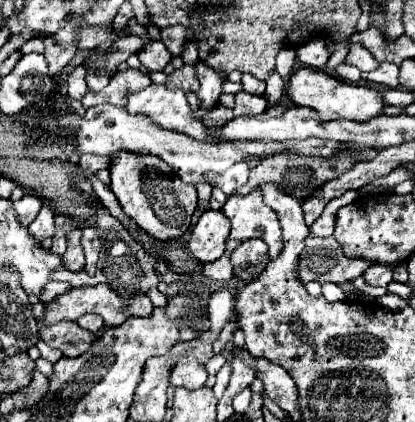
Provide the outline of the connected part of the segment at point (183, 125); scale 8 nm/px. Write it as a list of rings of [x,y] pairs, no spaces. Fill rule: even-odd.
[[[149,84],[141,94],[129,96],[127,112],[149,116],[155,124],[161,124],[167,130],[209,142],[209,128],[193,116],[185,94],[181,90],[169,90],[165,84]]]

